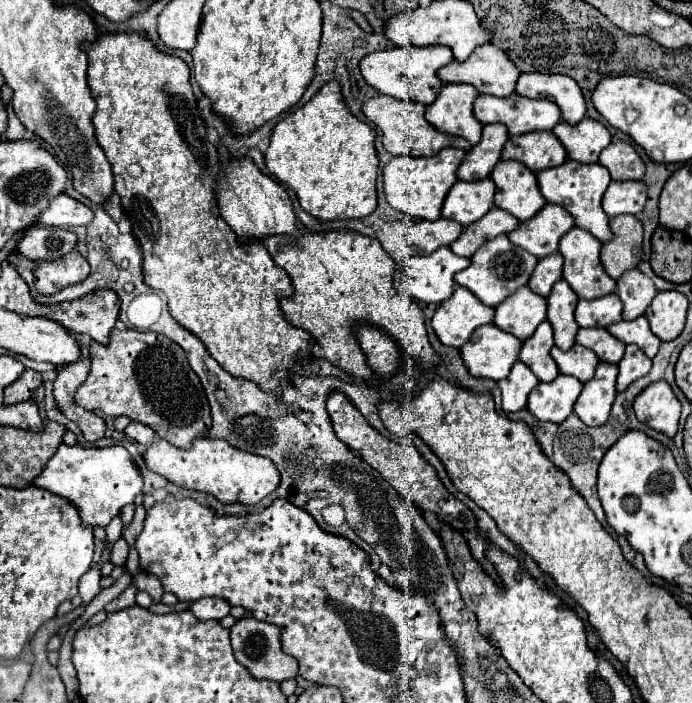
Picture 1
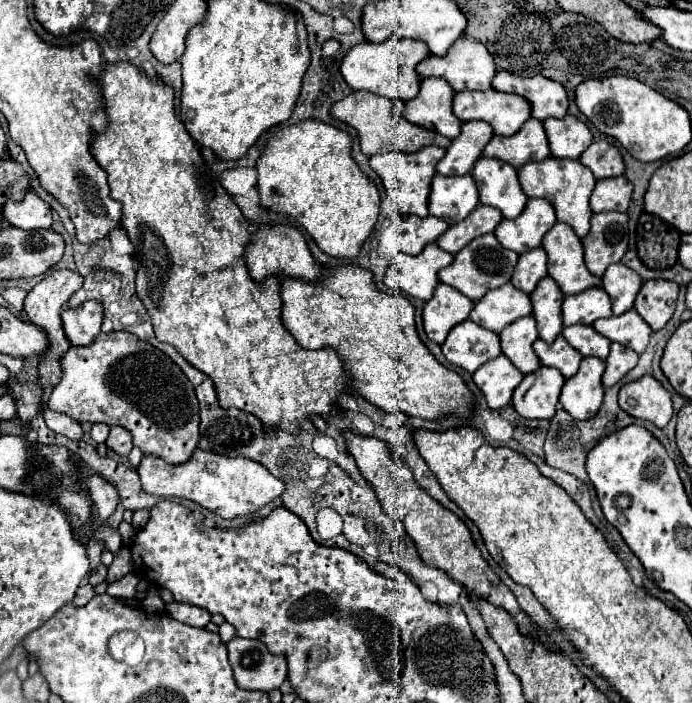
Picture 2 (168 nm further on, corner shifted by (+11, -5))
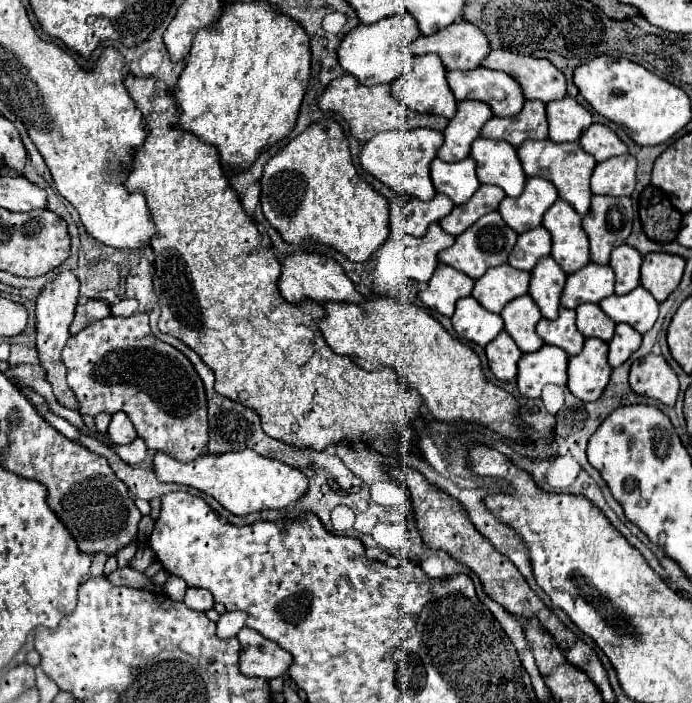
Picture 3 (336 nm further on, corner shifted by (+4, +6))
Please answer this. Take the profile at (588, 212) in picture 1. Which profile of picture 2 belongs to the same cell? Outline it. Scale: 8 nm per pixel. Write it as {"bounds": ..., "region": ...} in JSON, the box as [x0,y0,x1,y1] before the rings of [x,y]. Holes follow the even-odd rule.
{"bounds":[518,157,594,239],"region":[[[548,157],[540,163],[526,163],[524,167],[518,169],[518,177],[522,183],[522,191],[530,199],[546,199],[552,203],[558,221],[570,225],[574,233],[582,239],[590,231],[590,217],[592,209],[588,205],[590,193],[594,189],[594,175],[576,159],[558,159],[558,157]]]}

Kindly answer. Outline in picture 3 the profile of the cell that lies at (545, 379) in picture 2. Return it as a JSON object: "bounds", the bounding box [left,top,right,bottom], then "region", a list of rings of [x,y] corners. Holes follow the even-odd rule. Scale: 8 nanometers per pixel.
{"bounds":[517,344,567,398],"region":[[[543,344],[537,352],[523,354],[519,360],[517,386],[525,398],[539,398],[545,384],[567,384],[567,352]]]}

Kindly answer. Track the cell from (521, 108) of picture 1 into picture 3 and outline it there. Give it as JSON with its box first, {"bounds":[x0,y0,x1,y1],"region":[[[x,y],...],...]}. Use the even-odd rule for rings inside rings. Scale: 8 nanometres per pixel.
{"bounds":[447,68,525,116],"region":[[[473,68],[471,72],[459,72],[459,70],[449,70],[447,72],[447,84],[451,88],[451,92],[455,94],[457,100],[479,100],[491,106],[495,116],[517,116],[525,104],[523,92],[519,88],[519,84],[507,76],[505,72],[499,70],[487,70],[487,68]]]}

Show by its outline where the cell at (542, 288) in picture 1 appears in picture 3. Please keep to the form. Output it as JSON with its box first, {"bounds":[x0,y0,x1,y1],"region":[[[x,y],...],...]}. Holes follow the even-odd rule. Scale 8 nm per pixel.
{"bounds":[509,226,551,272],"region":[[[539,226],[533,228],[531,232],[519,234],[515,248],[509,256],[509,264],[519,270],[531,272],[537,260],[541,256],[549,256],[549,252],[551,252],[551,236],[543,226]]]}

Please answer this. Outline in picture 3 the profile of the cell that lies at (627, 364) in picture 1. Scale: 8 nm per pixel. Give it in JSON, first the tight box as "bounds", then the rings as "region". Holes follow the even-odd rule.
{"bounds":[609,324,641,368],"region":[[[617,324],[613,338],[609,340],[609,364],[611,368],[621,366],[641,346],[641,334],[629,324]]]}

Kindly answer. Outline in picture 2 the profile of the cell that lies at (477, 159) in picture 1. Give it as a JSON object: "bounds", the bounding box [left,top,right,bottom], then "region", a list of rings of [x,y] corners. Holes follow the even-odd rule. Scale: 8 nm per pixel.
{"bounds":[436,121,494,175],"region":[[[468,121],[462,125],[462,133],[446,149],[444,159],[436,165],[442,175],[464,175],[470,173],[474,163],[482,157],[486,143],[494,137],[494,131],[484,121]]]}

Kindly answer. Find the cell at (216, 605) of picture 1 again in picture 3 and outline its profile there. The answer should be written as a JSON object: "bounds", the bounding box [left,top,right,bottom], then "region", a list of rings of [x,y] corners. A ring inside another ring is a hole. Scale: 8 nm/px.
{"bounds":[183,588,215,612],"region":[[[187,588],[187,594],[185,594],[185,600],[183,600],[183,602],[185,602],[189,608],[201,610],[201,612],[213,608],[213,604],[215,604],[211,592],[207,592],[207,590],[203,590],[203,588]]]}

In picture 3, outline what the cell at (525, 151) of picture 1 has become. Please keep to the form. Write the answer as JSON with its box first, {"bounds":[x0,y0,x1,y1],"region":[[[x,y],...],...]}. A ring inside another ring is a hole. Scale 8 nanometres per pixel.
{"bounds":[481,100,547,146],"region":[[[527,100],[519,116],[515,118],[499,118],[493,116],[489,124],[481,128],[483,138],[495,138],[505,140],[511,146],[519,146],[525,140],[543,140],[547,138],[547,116],[545,116],[545,104],[539,100]]]}

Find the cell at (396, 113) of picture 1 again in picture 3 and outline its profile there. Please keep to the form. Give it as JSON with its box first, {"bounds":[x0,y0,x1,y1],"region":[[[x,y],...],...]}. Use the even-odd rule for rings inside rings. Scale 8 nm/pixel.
{"bounds":[319,74,447,142],"region":[[[345,74],[341,78],[335,78],[329,82],[325,92],[319,96],[319,108],[325,112],[337,112],[345,118],[349,124],[349,132],[359,142],[367,142],[371,136],[385,132],[385,130],[411,130],[411,128],[431,128],[431,130],[443,130],[447,126],[447,118],[435,116],[435,114],[419,114],[401,104],[393,98],[389,84],[379,86],[363,86],[359,80],[355,80],[351,74]]]}

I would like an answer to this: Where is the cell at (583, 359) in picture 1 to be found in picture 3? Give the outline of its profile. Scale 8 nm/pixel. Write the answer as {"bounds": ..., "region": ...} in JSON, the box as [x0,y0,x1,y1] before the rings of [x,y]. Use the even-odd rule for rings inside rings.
{"bounds":[537,308,585,356],"region":[[[559,308],[557,320],[541,318],[537,324],[537,334],[543,338],[545,344],[553,344],[563,348],[569,356],[575,356],[585,342],[585,336],[575,326],[575,310]]]}

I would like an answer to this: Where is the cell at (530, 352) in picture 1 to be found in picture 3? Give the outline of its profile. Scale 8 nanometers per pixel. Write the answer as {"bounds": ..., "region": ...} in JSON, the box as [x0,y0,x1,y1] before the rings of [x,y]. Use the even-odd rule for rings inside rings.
{"bounds":[501,296,543,352],"region":[[[519,296],[507,302],[501,318],[505,320],[505,330],[509,336],[513,336],[521,352],[535,352],[543,346],[543,340],[535,332],[535,326],[541,320],[541,312],[531,296]]]}

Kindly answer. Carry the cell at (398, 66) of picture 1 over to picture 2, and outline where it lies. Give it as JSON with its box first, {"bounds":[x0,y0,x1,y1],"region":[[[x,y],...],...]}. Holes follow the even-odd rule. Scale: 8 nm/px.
{"bounds":[340,39,430,101],"region":[[[388,39],[384,43],[360,43],[356,47],[352,47],[340,65],[340,73],[344,77],[344,81],[352,87],[352,89],[360,89],[360,91],[370,91],[388,99],[402,99],[402,101],[410,101],[416,97],[416,93],[420,91],[420,75],[416,75],[416,65],[420,61],[426,59],[426,55],[430,55],[426,43],[420,41],[412,41],[412,39]]]}

